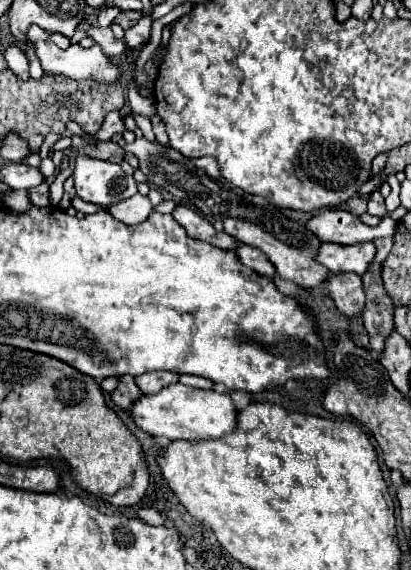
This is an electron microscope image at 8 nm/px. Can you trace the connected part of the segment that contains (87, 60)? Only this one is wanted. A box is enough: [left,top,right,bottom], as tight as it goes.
[28,25,124,85]

